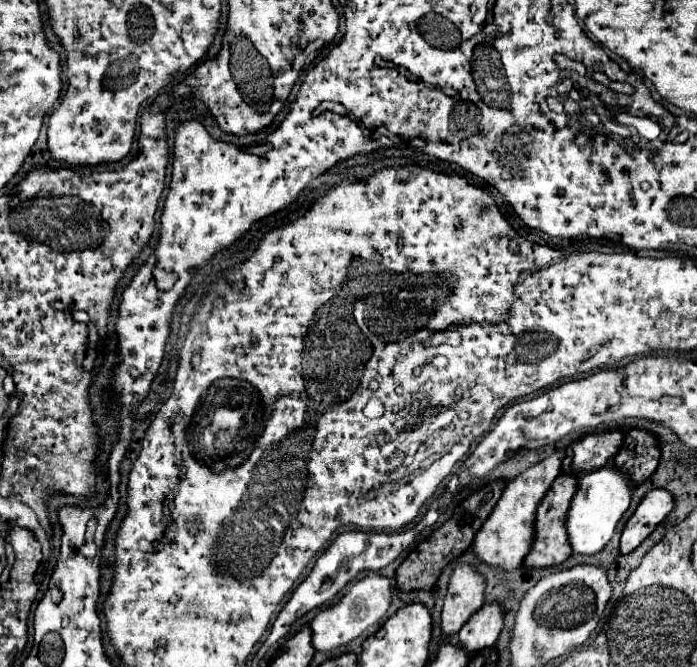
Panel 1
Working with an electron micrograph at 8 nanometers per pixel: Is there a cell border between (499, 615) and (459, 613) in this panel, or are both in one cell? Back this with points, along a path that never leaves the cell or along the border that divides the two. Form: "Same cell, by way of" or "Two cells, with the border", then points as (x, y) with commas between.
Two cells, with the border (454, 639), (465, 625), (465, 622), (477, 610), (480, 610), (485, 602)

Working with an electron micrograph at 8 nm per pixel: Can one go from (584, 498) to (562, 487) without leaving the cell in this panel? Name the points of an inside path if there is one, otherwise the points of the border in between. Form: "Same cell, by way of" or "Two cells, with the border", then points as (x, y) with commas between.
Two cells, with the border (573, 553), (566, 529), (566, 519), (572, 499), (575, 497), (575, 492), (579, 485), (579, 476)

